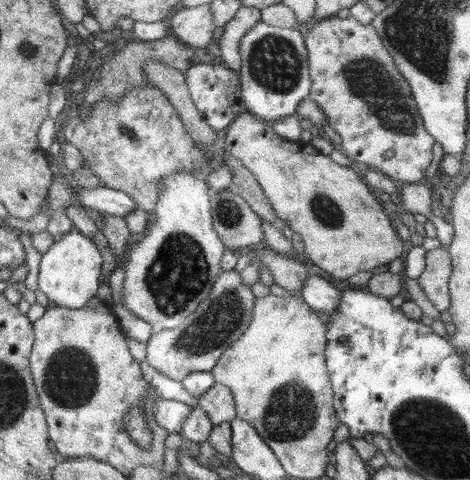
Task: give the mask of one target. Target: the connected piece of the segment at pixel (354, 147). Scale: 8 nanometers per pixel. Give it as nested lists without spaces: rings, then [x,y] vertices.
[[[331,16],[328,18],[312,21],[310,23],[310,31],[305,37],[305,46],[308,52],[308,61],[310,76],[312,77],[312,91],[310,91],[310,99],[316,102],[316,105],[326,114],[327,124],[336,131],[340,136],[341,144],[337,147],[342,151],[344,156],[350,158],[355,166],[359,168],[373,168],[382,173],[385,173],[389,178],[404,181],[404,183],[412,184],[419,183],[425,178],[425,171],[430,167],[433,159],[433,145],[435,140],[432,135],[429,135],[424,128],[422,117],[420,117],[414,98],[412,98],[412,90],[410,84],[404,80],[404,76],[396,70],[396,64],[392,59],[388,50],[383,46],[380,36],[376,33],[373,25],[370,23],[364,25],[352,16],[347,18],[338,18],[338,16]]]

